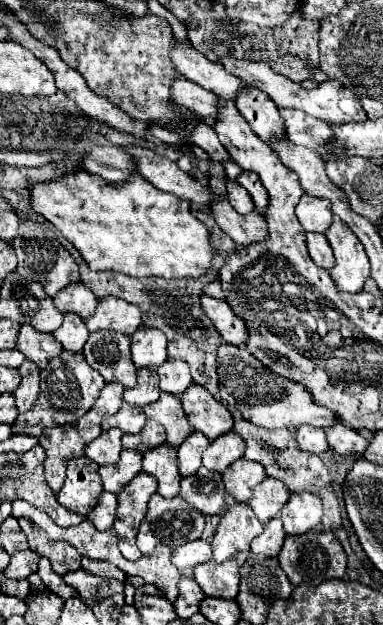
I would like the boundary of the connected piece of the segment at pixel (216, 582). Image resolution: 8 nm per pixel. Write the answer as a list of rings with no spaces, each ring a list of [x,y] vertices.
[[[244,555],[234,557],[226,563],[216,563],[214,559],[194,567],[194,579],[208,597],[234,599],[240,585],[240,567]]]

